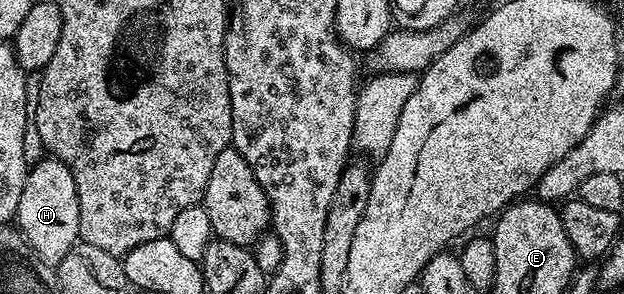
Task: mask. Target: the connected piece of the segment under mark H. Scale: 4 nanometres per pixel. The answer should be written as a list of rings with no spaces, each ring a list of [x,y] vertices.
[[[43,157],[28,170],[25,177],[25,189],[21,189],[17,226],[28,245],[35,250],[46,263],[58,265],[80,242],[79,202],[77,185],[73,173],[57,157]]]

